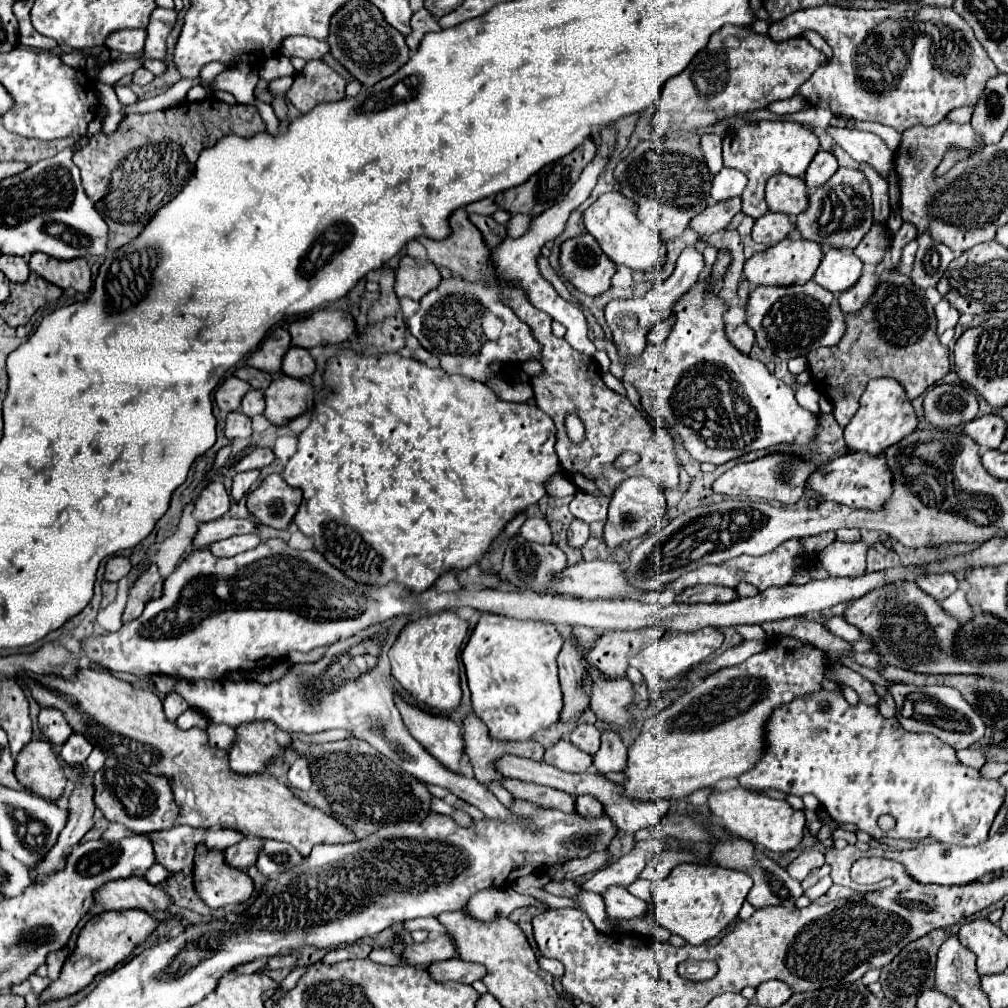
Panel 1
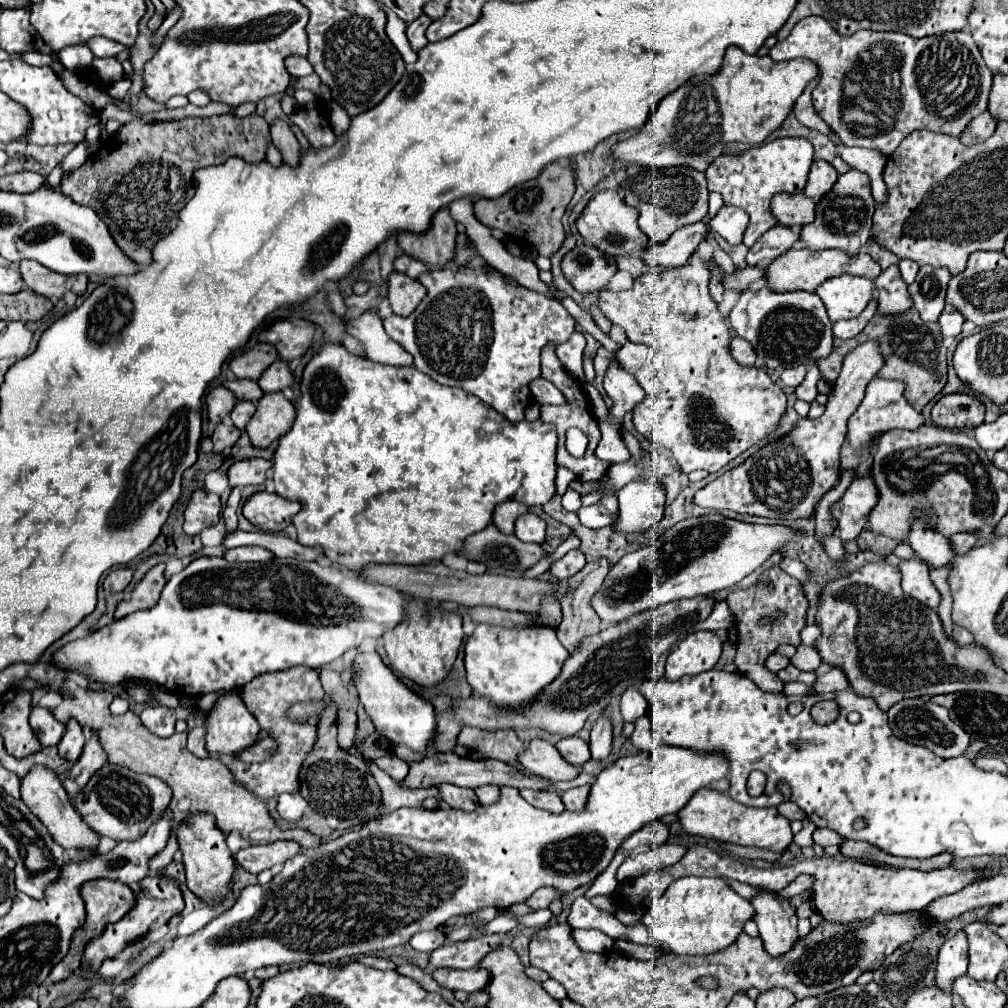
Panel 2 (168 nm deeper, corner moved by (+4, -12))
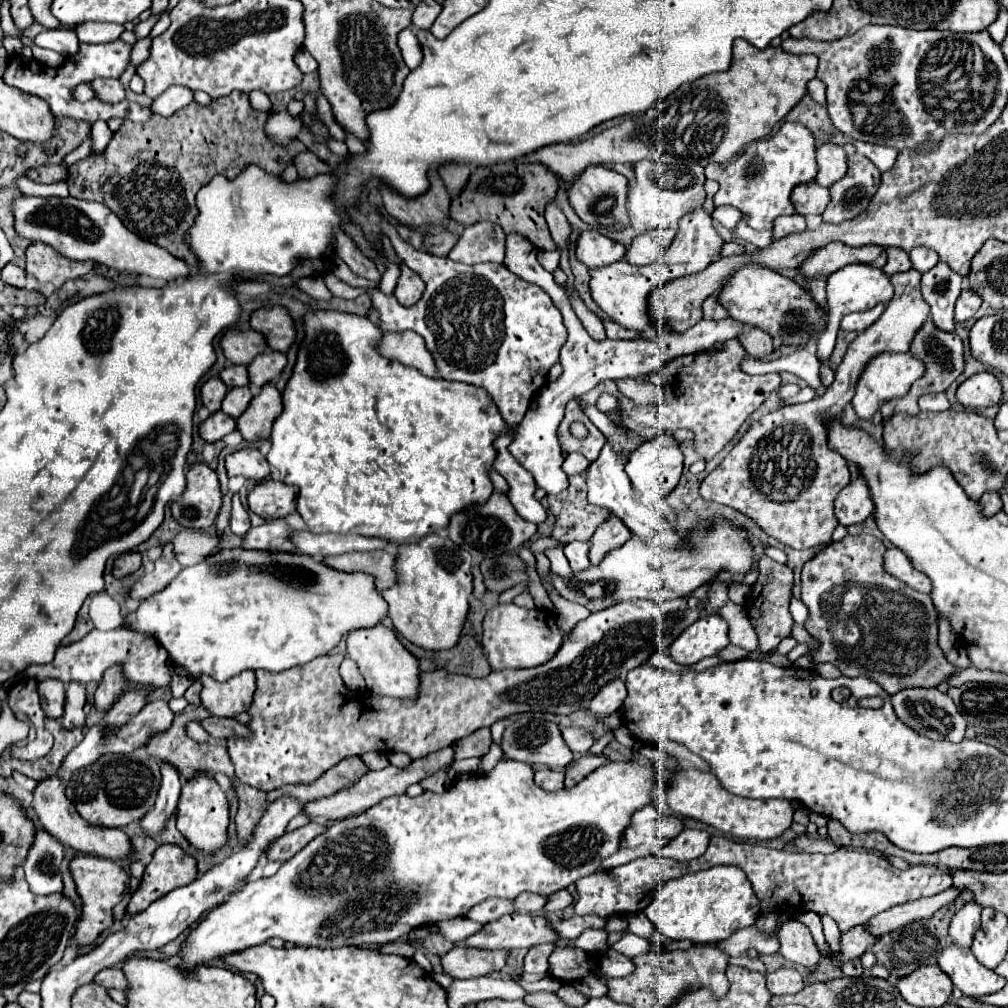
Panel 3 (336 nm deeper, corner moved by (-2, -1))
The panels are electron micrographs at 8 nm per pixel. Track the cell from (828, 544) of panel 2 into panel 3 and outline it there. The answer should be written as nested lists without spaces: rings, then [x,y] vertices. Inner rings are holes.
[[[909,269],[889,279],[895,287],[893,299],[887,303],[883,315],[849,345],[831,387],[827,387],[821,397],[807,403],[785,405],[763,415],[703,479],[699,491],[705,501],[723,503],[749,515],[767,535],[793,549],[809,549],[831,541],[839,525],[833,503],[839,491],[849,483],[849,469],[847,461],[829,447],[829,425],[825,423],[829,417],[837,419],[843,415],[843,407],[851,403],[867,363],[881,353],[905,353],[913,333],[929,317],[929,305],[923,301],[919,289],[921,273]]]

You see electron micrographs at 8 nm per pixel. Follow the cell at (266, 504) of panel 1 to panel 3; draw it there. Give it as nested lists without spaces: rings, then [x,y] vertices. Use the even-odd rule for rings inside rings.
[[[265,479],[249,491],[249,509],[263,519],[283,519],[295,513],[299,489],[283,481]]]

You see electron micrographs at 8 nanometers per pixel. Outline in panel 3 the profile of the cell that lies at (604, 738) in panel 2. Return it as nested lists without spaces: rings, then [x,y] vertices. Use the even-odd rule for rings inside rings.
[[[617,679],[617,681],[611,681],[609,685],[605,685],[605,689],[601,689],[601,693],[597,693],[597,697],[593,697],[593,703],[589,703],[589,711],[593,715],[597,715],[599,719],[607,719],[609,715],[617,713],[623,707],[625,699],[627,699],[625,681]]]

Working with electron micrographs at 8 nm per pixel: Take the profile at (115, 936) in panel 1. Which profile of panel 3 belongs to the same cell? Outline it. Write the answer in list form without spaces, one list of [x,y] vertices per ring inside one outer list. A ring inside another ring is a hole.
[[[177,845],[157,847],[153,861],[145,869],[139,889],[131,895],[127,915],[137,915],[145,911],[159,897],[195,881],[195,875],[197,875],[195,859],[183,853]]]

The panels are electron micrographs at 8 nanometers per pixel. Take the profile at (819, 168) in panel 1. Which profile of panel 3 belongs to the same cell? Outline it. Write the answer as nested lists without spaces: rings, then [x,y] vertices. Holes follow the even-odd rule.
[[[825,143],[817,147],[817,177],[815,181],[823,187],[831,187],[835,181],[839,181],[847,171],[847,155],[839,145]]]

